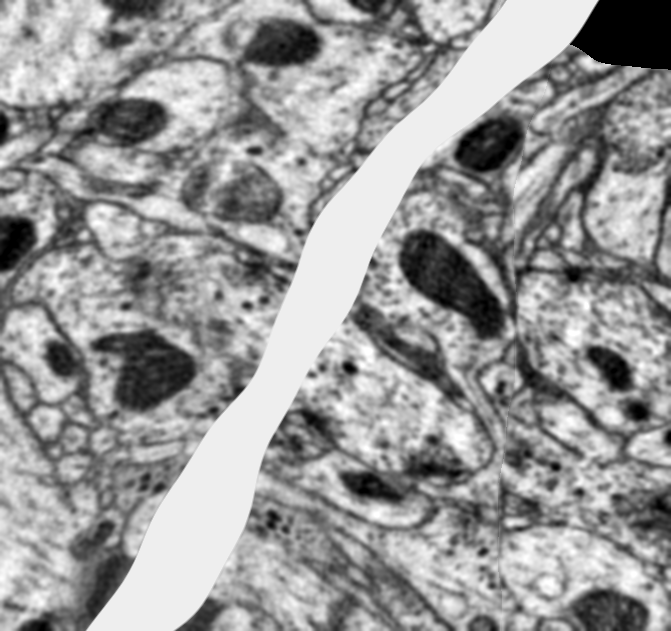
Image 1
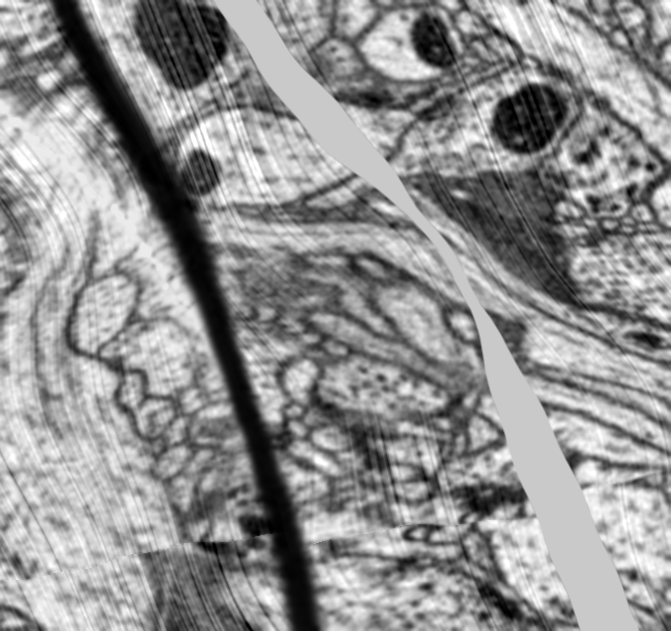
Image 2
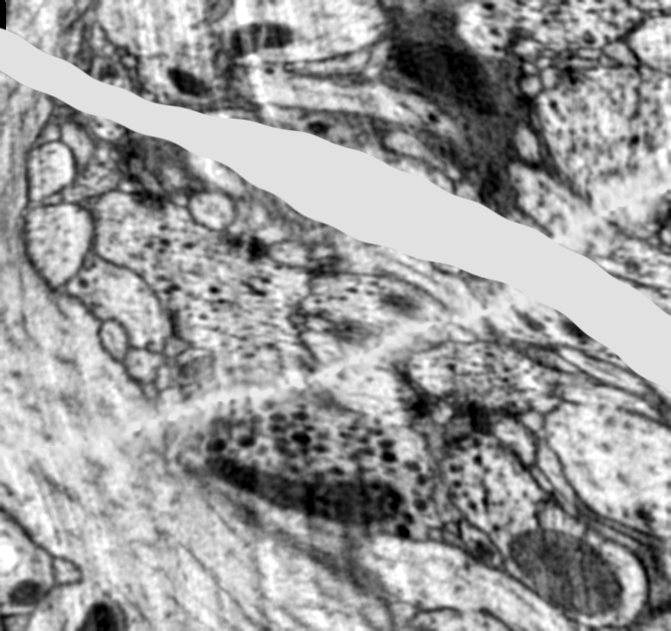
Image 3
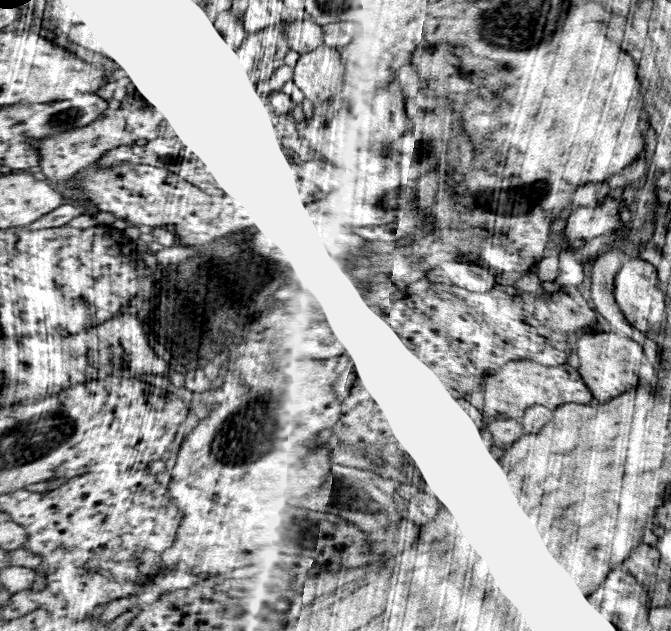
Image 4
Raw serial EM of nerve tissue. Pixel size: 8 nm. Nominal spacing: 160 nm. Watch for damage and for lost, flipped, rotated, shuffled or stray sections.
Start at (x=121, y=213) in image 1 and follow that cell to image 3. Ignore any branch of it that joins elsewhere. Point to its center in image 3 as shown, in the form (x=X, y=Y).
(x=214, y=210)

